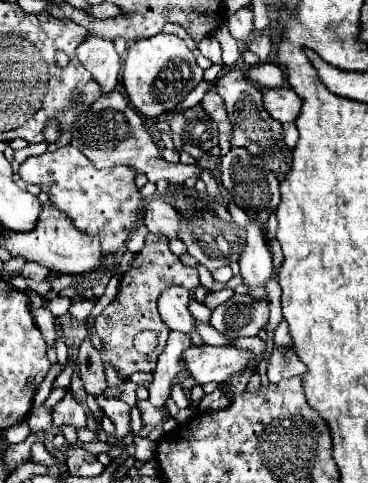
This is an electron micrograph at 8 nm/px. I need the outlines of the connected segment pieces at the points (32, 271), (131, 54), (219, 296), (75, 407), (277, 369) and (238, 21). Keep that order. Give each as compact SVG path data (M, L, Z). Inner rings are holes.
M25 263L25 267L23 267L21 275L23 275L25 279L33 279L33 281L45 281L45 279L47 279L47 275L49 275L49 269L41 267L39 263Z
M159 33L149 39L139 39L129 45L123 63L123 89L131 105L145 117L159 117L173 109L197 83L203 79L203 69L195 63L195 55L183 39Z
M221 289L221 291L213 291L213 293L209 293L207 297L205 297L205 305L209 307L209 309L215 309L217 305L221 305L221 303L225 303L229 297L233 297L235 295L235 291L233 289Z
M67 393L55 407L53 411L53 429L57 433L61 433L61 429L65 425L71 425L75 431L87 427L87 417L85 417L85 409L73 399L71 393Z
M289 349L285 351L285 355L281 353L279 357L271 357L269 359L269 367L267 367L267 377L271 383L279 383L281 379L287 377L299 377L301 373L305 373L307 367L297 359L297 355Z
M243 7L239 11L235 11L233 15L229 15L229 31L235 39L245 41L253 35L255 27L253 27L253 11Z

